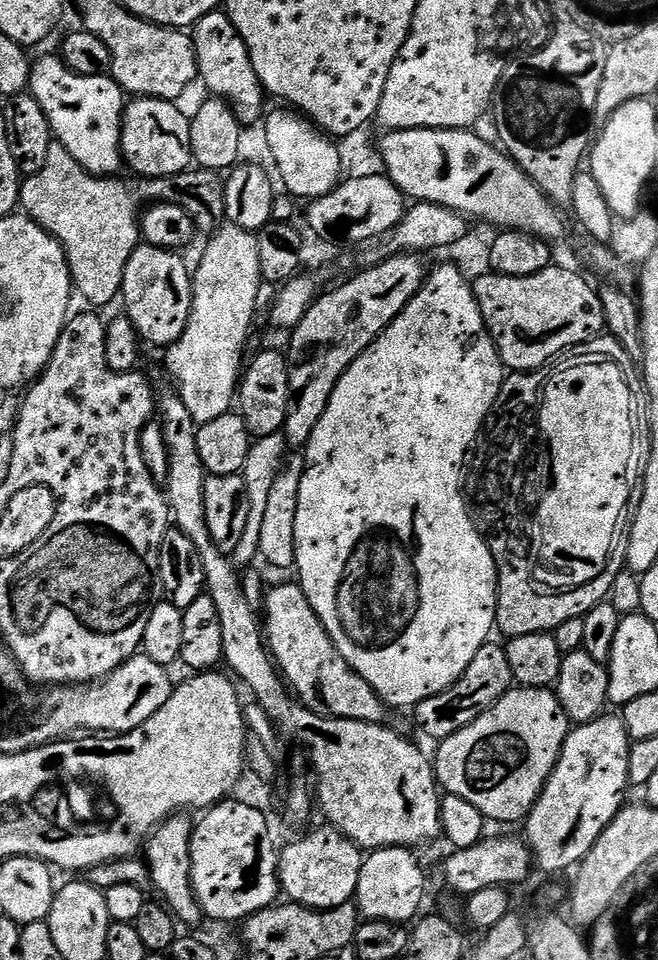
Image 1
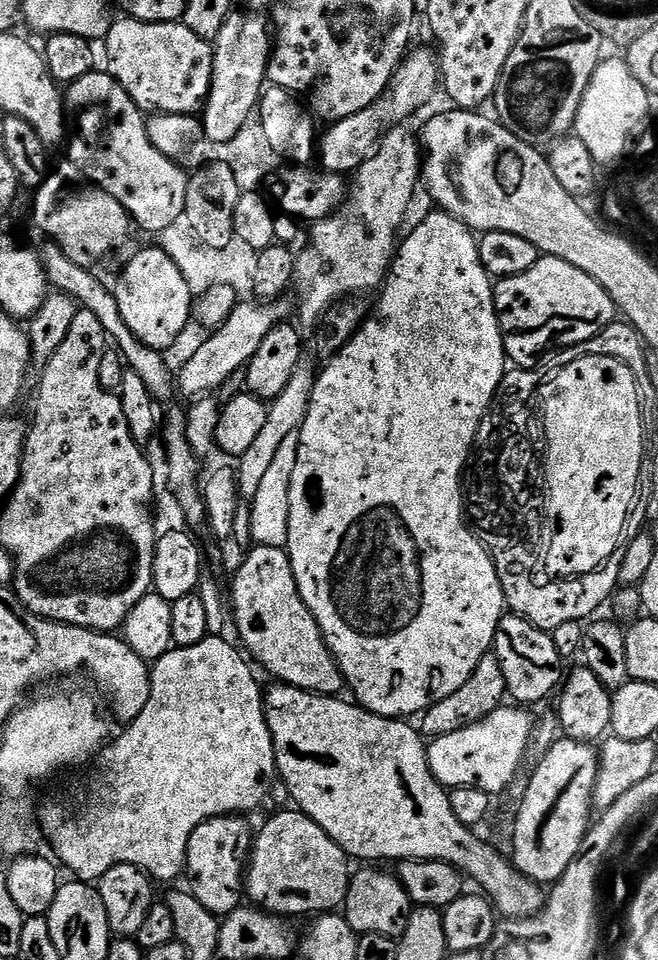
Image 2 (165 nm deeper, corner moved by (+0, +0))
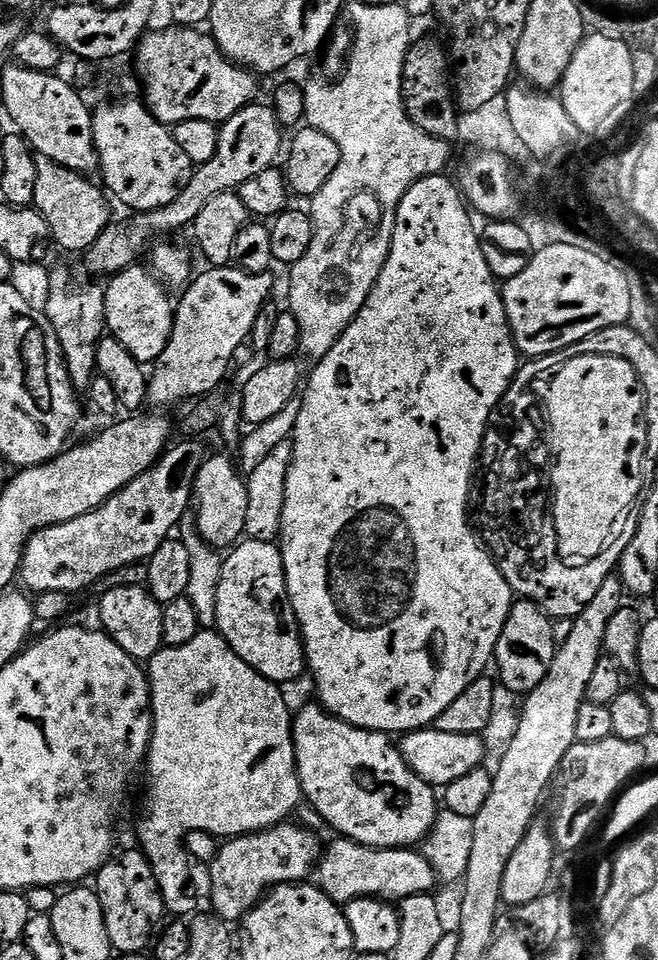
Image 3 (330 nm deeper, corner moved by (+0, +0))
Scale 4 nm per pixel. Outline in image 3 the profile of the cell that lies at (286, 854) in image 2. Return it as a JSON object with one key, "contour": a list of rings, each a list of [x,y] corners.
{"contour":[[[285,822],[266,828],[263,832],[249,832],[247,836],[225,839],[217,847],[216,857],[207,865],[208,892],[212,895],[211,911],[221,920],[240,922],[265,895],[269,886],[307,881],[320,862],[322,844],[316,841],[316,836],[315,831],[299,823]]]}

